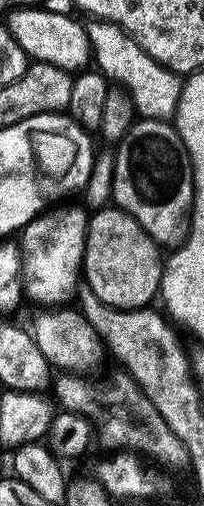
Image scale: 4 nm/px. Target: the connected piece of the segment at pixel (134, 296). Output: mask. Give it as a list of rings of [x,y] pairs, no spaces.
[[[100,206],[89,215],[82,276],[87,291],[93,292],[101,304],[121,310],[151,305],[151,300],[157,299],[160,279],[164,277],[165,261],[162,256],[160,260],[160,255],[160,245],[155,244],[146,230],[142,230],[142,226],[121,208]]]

